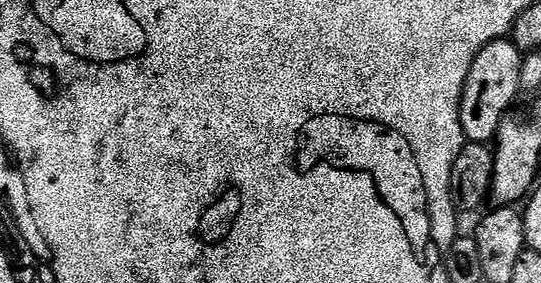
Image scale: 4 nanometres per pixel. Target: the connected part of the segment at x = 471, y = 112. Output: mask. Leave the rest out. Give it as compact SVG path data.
M504 37L487 44L469 65L469 75L461 90L461 105L459 107L459 115L461 114L459 130L468 141L489 144L496 139L497 130L510 113L509 105L521 92L522 59L521 49L508 37Z

